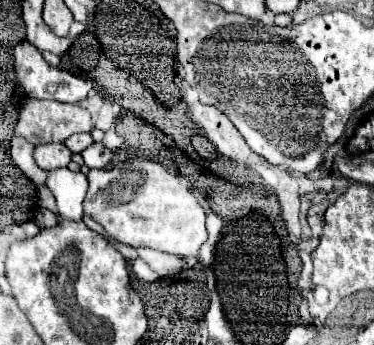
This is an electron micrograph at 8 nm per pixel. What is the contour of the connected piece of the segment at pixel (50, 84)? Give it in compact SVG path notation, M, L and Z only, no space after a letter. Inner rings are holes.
M20 41L14 47L14 75L18 79L18 83L24 87L26 95L32 99L54 99L54 101L62 101L62 103L78 103L82 99L86 99L88 91L92 89L92 81L88 79L80 79L68 71L50 67L42 53L30 45L28 41Z

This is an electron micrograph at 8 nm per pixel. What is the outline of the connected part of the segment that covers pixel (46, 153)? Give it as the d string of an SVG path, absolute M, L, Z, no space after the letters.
M48 143L48 145L38 145L34 149L34 161L40 169L52 171L66 167L70 163L70 149L64 143Z

